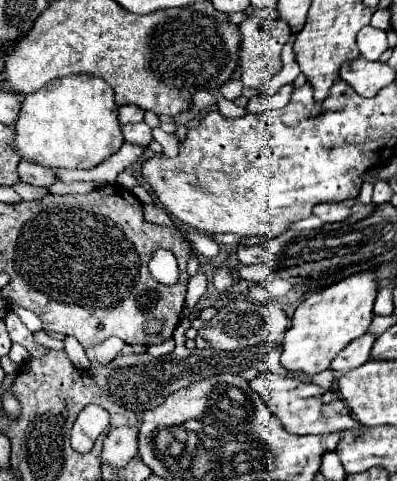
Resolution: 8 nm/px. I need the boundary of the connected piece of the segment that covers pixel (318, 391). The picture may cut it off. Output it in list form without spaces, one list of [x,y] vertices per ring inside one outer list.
[[[260,372],[256,378],[252,378],[250,388],[260,394],[260,398],[266,402],[266,406],[282,420],[284,428],[292,434],[316,434],[324,436],[328,432],[342,432],[342,430],[358,430],[358,422],[352,418],[346,404],[340,400],[340,396],[332,390],[320,388],[316,384],[308,382],[296,382],[294,378],[284,378],[272,372]]]

